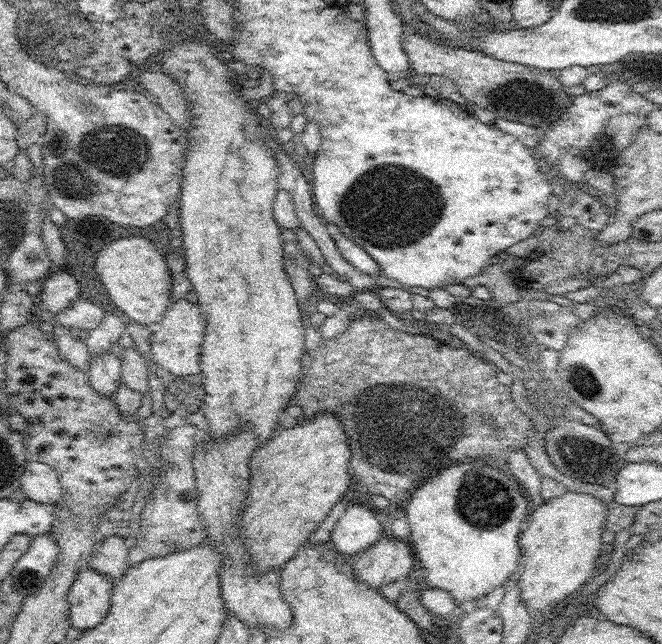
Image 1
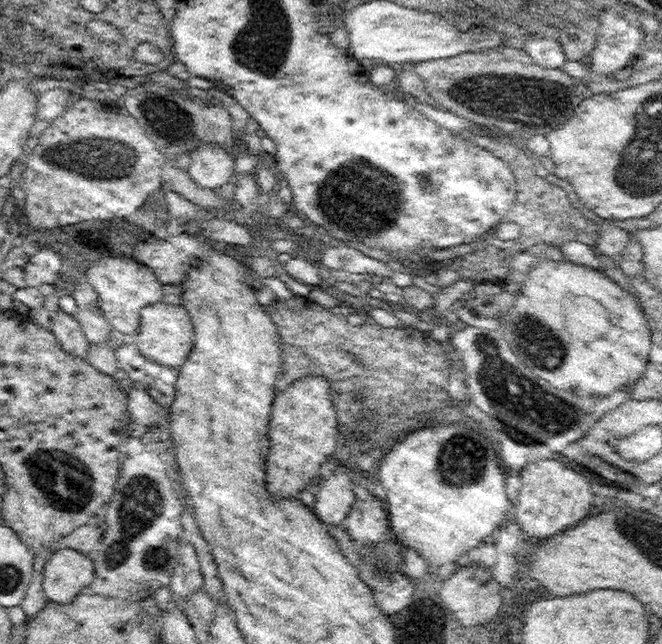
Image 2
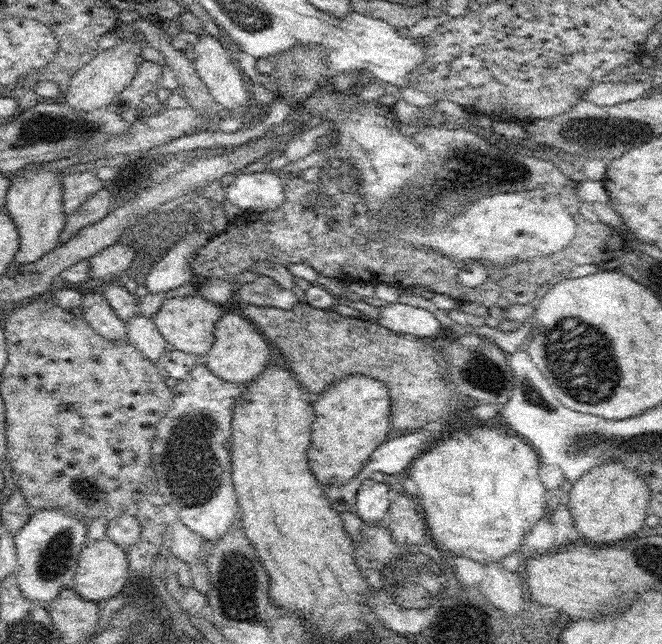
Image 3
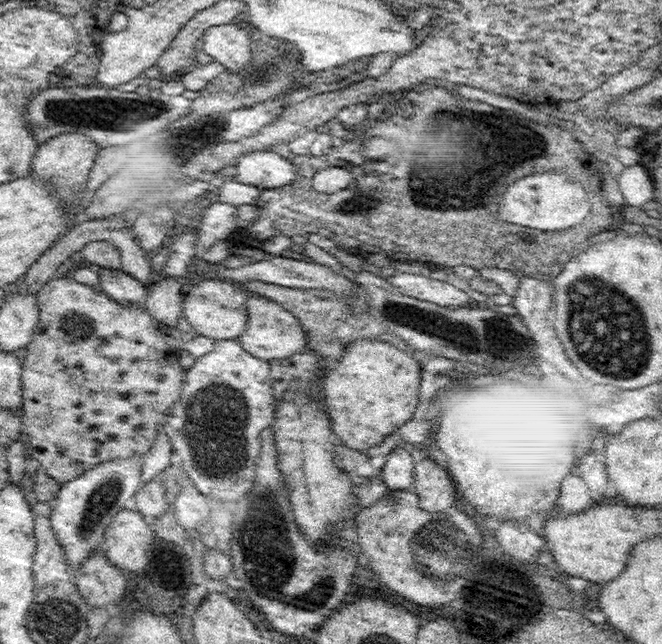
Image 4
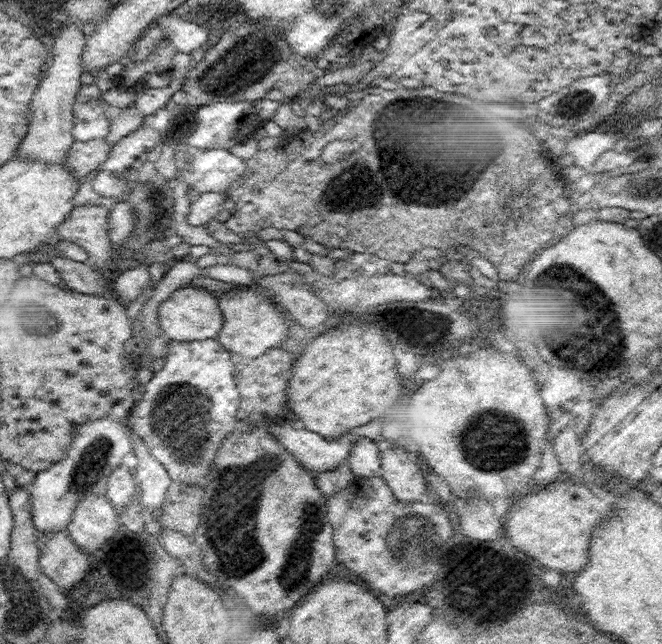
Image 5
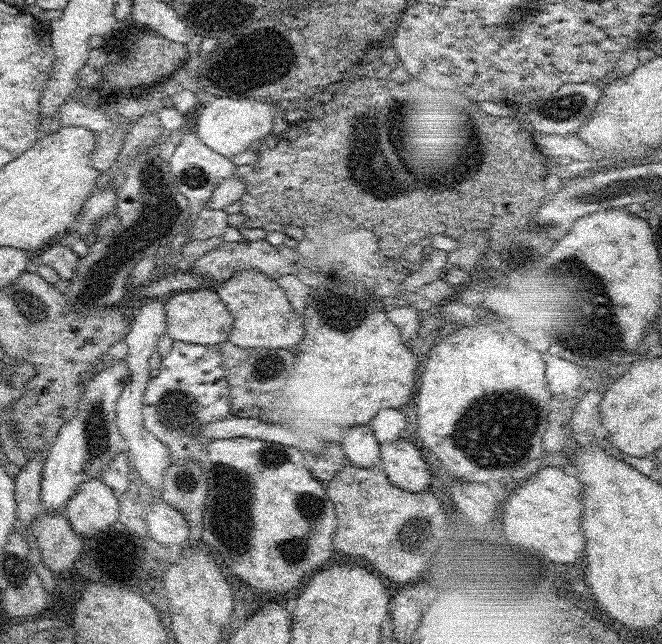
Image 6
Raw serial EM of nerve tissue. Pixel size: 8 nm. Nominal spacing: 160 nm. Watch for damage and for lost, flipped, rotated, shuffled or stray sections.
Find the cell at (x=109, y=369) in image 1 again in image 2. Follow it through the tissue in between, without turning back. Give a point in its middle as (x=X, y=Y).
(x=65, y=327)

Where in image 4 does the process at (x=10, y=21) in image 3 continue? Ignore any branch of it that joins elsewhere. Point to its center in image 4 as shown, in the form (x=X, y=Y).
(x=12, y=58)

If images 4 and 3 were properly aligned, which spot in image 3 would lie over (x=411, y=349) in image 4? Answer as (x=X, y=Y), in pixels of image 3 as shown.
(x=389, y=371)

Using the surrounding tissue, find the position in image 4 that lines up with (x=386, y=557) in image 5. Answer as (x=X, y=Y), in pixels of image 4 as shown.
(x=419, y=558)

